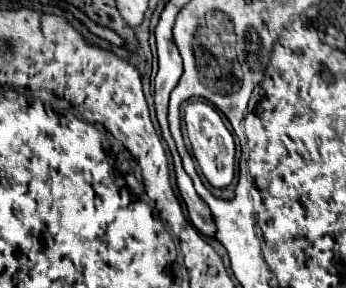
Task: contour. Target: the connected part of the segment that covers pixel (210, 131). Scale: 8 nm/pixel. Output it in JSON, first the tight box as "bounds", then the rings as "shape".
{"bounds":[184,101,236,189],"shape":[[[202,101],[190,103],[184,109],[184,123],[186,123],[186,131],[188,131],[188,139],[192,145],[192,153],[204,173],[204,177],[208,179],[208,183],[216,189],[228,187],[234,179],[234,157],[236,157],[236,145],[234,145],[234,137],[232,133],[226,129],[220,113]]]}

